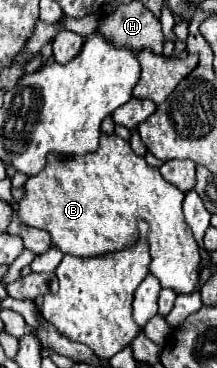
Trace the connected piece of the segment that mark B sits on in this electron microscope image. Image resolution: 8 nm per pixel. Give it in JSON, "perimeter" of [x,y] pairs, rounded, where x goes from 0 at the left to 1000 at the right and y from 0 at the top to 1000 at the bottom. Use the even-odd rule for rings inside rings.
{"perimeter":[[[465,364],[456,402],[429,418],[300,435],[226,424],[207,457],[124,489],[115,516],[106,543],[78,554],[88,598],[217,625],[235,663],[290,690],[419,701],[558,685],[641,652],[631,603],[668,598],[687,609],[687,745],[742,766],[742,783],[788,783],[816,804],[926,783],[917,668],[834,571],[853,527],[751,489],[733,462],[687,451],[668,429],[622,424],[585,380]]]}

